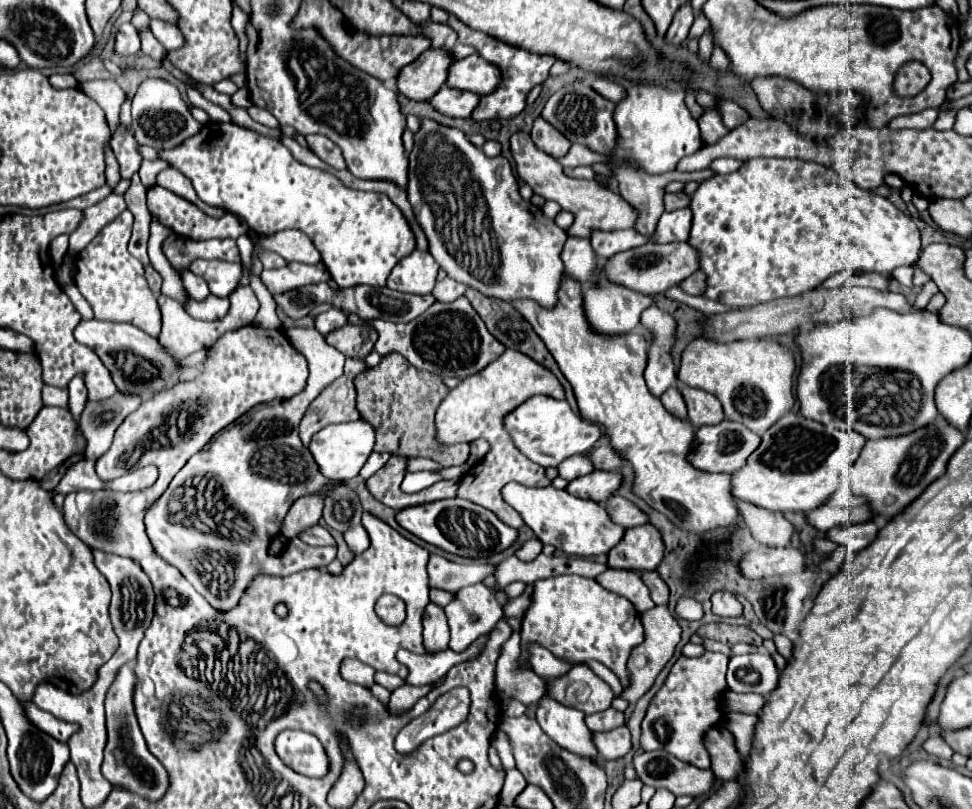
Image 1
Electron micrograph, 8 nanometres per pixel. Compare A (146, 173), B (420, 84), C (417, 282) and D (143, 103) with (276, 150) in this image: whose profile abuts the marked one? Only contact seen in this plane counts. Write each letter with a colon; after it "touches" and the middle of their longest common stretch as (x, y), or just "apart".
A: touches (165, 160)
B: apart
C: touches (396, 264)
D: touches (182, 142)

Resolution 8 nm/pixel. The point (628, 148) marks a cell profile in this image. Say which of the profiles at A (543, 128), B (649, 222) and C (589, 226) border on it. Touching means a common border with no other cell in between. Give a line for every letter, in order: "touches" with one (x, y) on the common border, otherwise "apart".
A: touches (566, 153)
B: touches (642, 167)
C: touches (559, 163)

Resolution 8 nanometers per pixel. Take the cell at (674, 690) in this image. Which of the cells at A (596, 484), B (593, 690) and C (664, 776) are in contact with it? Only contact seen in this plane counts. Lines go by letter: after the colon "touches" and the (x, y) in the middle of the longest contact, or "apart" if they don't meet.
A: apart
B: apart
C: touches (677, 758)

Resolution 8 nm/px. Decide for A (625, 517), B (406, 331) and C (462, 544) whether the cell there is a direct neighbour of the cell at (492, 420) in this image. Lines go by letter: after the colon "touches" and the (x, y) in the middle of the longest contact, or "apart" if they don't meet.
A: apart
B: touches (485, 366)
C: touches (489, 509)

